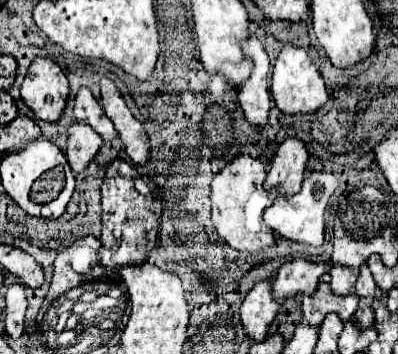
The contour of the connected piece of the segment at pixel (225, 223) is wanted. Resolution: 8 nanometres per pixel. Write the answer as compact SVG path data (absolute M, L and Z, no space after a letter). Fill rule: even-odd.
M228 160L226 166L214 176L210 184L210 200L212 200L212 224L216 232L234 248L234 250L246 250L246 252L256 252L262 248L268 248L274 244L276 236L274 232L264 224L262 214L264 210L272 204L268 192L262 188L262 184L246 184L246 174L244 172L234 172L234 160ZM230 178L236 178L230 184Z

